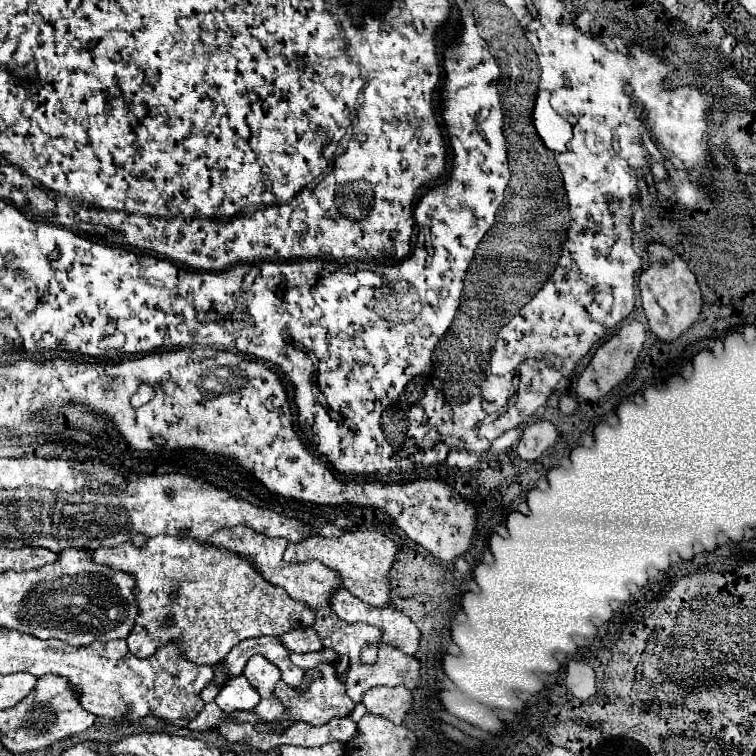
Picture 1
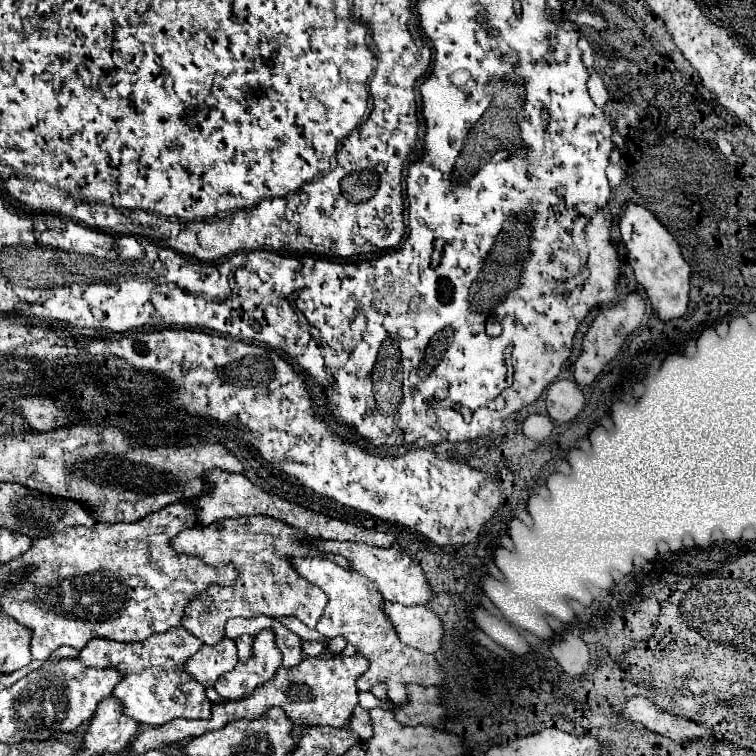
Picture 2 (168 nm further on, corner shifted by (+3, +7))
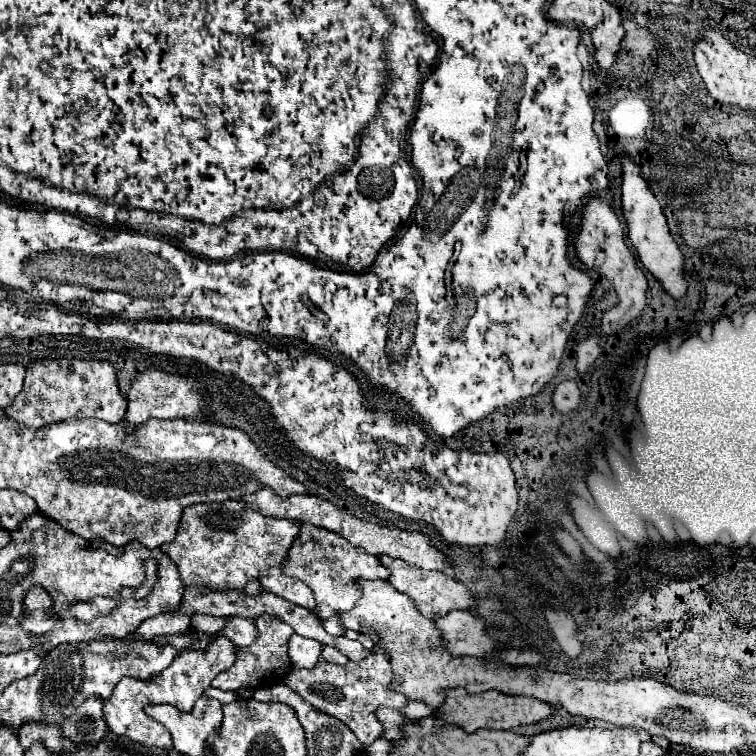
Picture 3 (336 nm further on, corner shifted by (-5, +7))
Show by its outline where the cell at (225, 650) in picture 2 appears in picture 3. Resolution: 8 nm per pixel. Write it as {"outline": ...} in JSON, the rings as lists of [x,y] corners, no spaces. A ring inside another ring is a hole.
{"outline":[[[215,636],[207,652],[181,652],[175,656],[173,664],[157,674],[151,680],[121,680],[115,686],[115,692],[105,700],[103,714],[105,720],[109,722],[109,730],[115,736],[125,736],[133,742],[139,742],[147,748],[161,748],[161,750],[171,750],[173,740],[167,728],[153,718],[149,718],[143,712],[143,706],[149,704],[173,704],[179,710],[191,710],[195,700],[203,696],[203,692],[211,686],[211,680],[219,674],[225,672],[231,664],[235,662],[235,644],[227,640],[225,636]]]}

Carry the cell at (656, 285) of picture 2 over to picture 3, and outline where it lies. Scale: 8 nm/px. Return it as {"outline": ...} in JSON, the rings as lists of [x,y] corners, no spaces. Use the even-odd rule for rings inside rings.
{"outline":[[[623,156],[621,168],[623,168],[623,172],[621,172],[621,178],[623,178],[623,216],[627,220],[629,238],[637,250],[637,256],[643,262],[643,266],[663,284],[663,288],[669,296],[681,298],[681,296],[685,296],[685,290],[687,290],[687,282],[683,278],[683,254],[669,232],[667,218],[661,210],[661,204],[657,202],[657,198],[649,190],[649,184],[643,178],[643,172],[635,162],[631,162],[627,156]]]}

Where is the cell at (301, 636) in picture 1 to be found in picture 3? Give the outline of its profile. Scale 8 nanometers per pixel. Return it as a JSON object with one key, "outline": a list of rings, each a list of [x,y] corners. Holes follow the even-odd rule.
{"outline":[[[325,646],[323,652],[321,652],[321,658],[327,660],[327,662],[331,662],[331,664],[347,664],[347,662],[349,662],[349,658],[343,656],[343,654],[341,654],[337,648],[333,648],[333,646]]]}

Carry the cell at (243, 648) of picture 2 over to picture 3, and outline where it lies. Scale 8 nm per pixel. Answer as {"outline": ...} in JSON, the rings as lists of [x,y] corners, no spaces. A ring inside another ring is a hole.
{"outline":[[[229,616],[223,632],[219,632],[219,634],[223,634],[225,638],[229,638],[235,646],[249,646],[255,640],[255,636],[257,636],[257,628],[247,618]]]}

